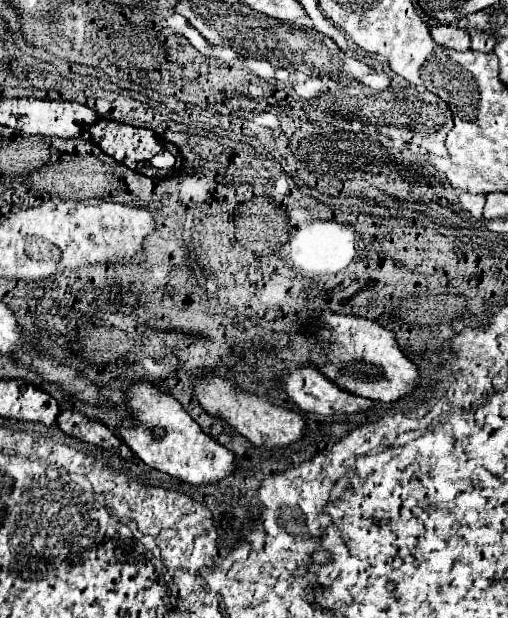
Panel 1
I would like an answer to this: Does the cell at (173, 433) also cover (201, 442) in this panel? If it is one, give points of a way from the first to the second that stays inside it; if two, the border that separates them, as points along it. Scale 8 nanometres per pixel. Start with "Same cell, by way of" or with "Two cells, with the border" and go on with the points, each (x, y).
Same cell, by way of (183, 451)

